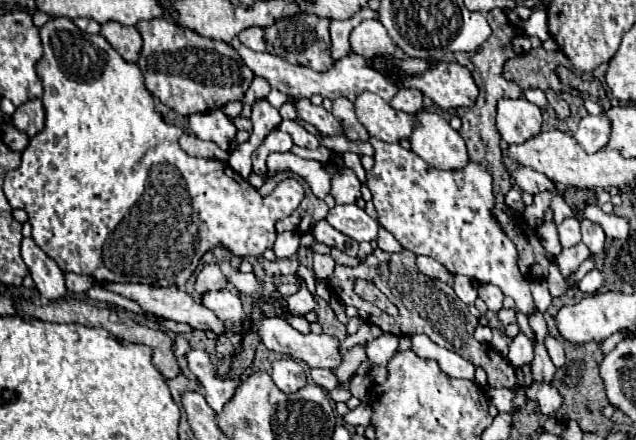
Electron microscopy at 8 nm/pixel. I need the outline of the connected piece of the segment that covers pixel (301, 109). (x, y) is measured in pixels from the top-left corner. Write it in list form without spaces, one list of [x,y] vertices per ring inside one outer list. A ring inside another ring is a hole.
[[[295,99],[295,107],[297,107],[299,117],[303,121],[315,125],[323,137],[343,135],[343,125],[339,125],[339,121],[335,121],[333,113],[329,113],[325,107],[315,107],[315,105],[311,105],[309,99]]]

